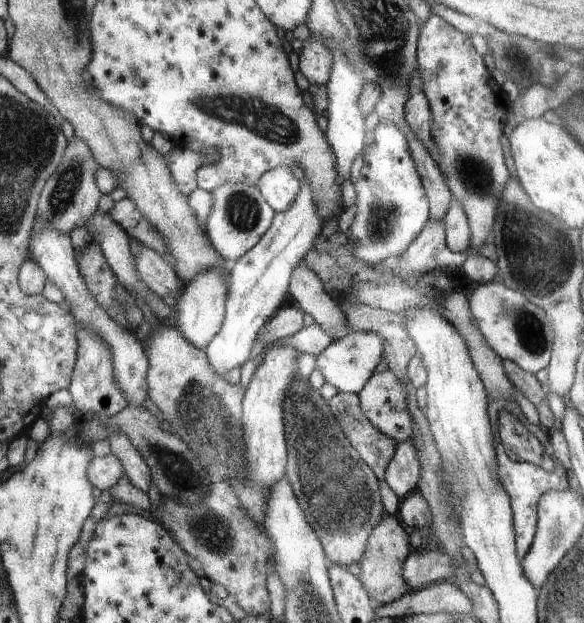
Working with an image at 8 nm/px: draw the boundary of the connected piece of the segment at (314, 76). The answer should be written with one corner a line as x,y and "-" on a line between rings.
316,40
307,43
299,54
299,71
304,74
310,85
324,86
332,78
333,51

